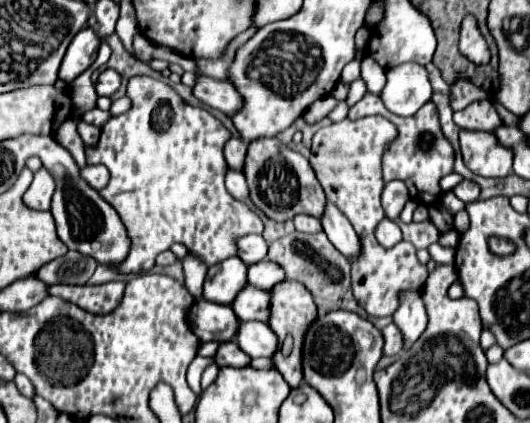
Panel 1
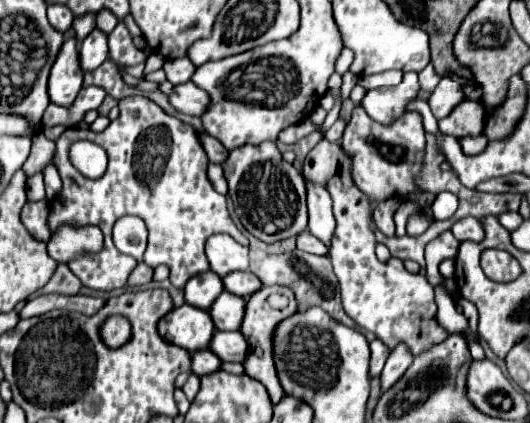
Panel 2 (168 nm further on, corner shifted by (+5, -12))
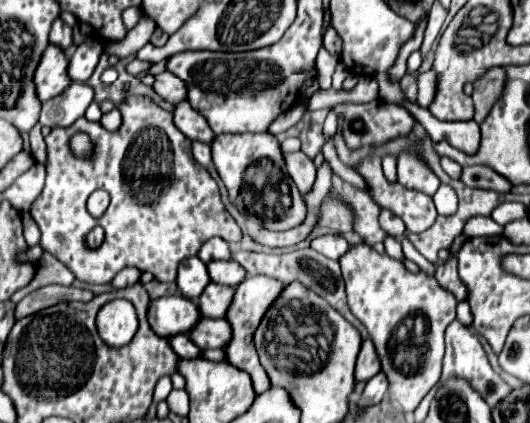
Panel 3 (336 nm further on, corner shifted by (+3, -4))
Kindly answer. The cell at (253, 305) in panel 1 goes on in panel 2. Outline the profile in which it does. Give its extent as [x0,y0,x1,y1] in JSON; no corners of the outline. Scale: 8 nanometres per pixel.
[210,292,244,330]

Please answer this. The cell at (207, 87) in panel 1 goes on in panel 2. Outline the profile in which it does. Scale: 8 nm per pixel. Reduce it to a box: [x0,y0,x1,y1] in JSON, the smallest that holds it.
[170,82,208,116]

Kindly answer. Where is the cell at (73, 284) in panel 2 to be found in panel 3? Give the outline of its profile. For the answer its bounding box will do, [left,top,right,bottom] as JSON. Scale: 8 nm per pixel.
[12,252,74,304]

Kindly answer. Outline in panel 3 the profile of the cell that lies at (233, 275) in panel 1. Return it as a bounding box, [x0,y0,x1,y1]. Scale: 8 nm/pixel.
[176,256,210,300]

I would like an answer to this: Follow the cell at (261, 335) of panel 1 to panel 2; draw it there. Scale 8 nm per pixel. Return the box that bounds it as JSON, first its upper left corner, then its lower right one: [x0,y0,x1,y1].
[210,332,248,362]

